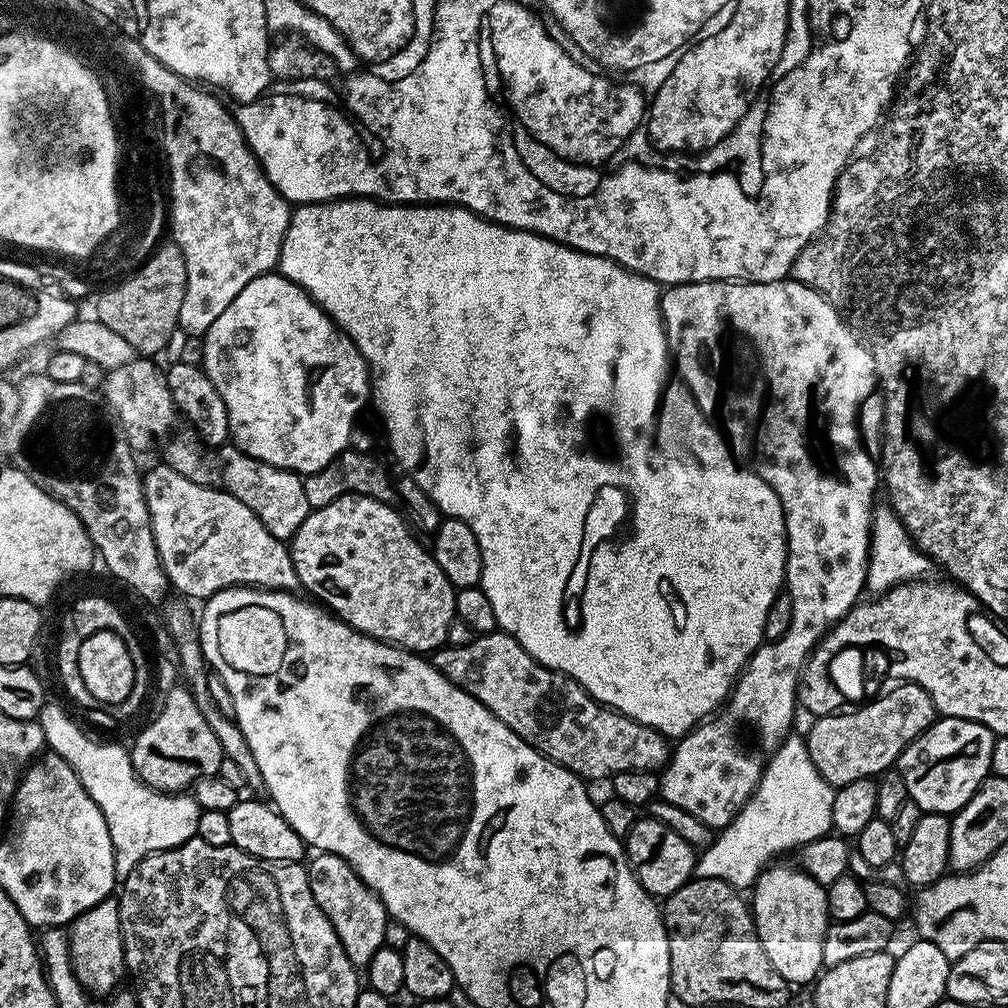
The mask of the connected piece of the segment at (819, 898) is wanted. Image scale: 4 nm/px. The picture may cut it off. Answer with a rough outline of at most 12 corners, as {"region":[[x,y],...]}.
{"region":[[799,867],[765,868],[756,933],[789,985],[825,967],[828,893]]}

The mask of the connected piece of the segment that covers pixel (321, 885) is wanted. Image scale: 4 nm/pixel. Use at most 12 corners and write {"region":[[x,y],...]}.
{"region":[[333,852],[306,864],[346,958],[367,966],[384,947],[388,911]]}

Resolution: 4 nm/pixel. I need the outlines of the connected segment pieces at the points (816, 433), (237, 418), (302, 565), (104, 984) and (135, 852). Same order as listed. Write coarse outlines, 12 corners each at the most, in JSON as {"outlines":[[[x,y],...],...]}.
{"outlines":[[[663,289],[679,377],[778,494],[794,606],[659,799],[752,798],[861,599],[886,400],[820,292]],[[254,278],[202,367],[247,456],[349,447],[368,361],[300,285]],[[372,494],[311,509],[300,588],[355,632],[431,654],[456,589]],[[109,898],[70,925],[70,963],[89,993],[126,976],[120,905]],[[51,702],[44,743],[106,818],[122,882],[197,835],[191,794],[138,778],[129,749],[91,740]]]}

